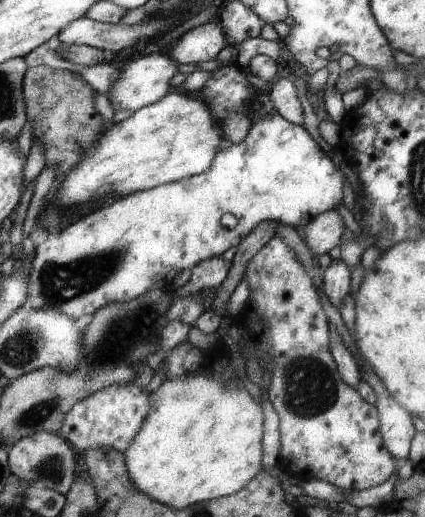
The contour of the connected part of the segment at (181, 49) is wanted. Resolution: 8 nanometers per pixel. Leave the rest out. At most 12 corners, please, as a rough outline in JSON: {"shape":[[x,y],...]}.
{"shape":[[218,23],[184,32],[167,53],[175,62],[216,59],[227,45]]}

